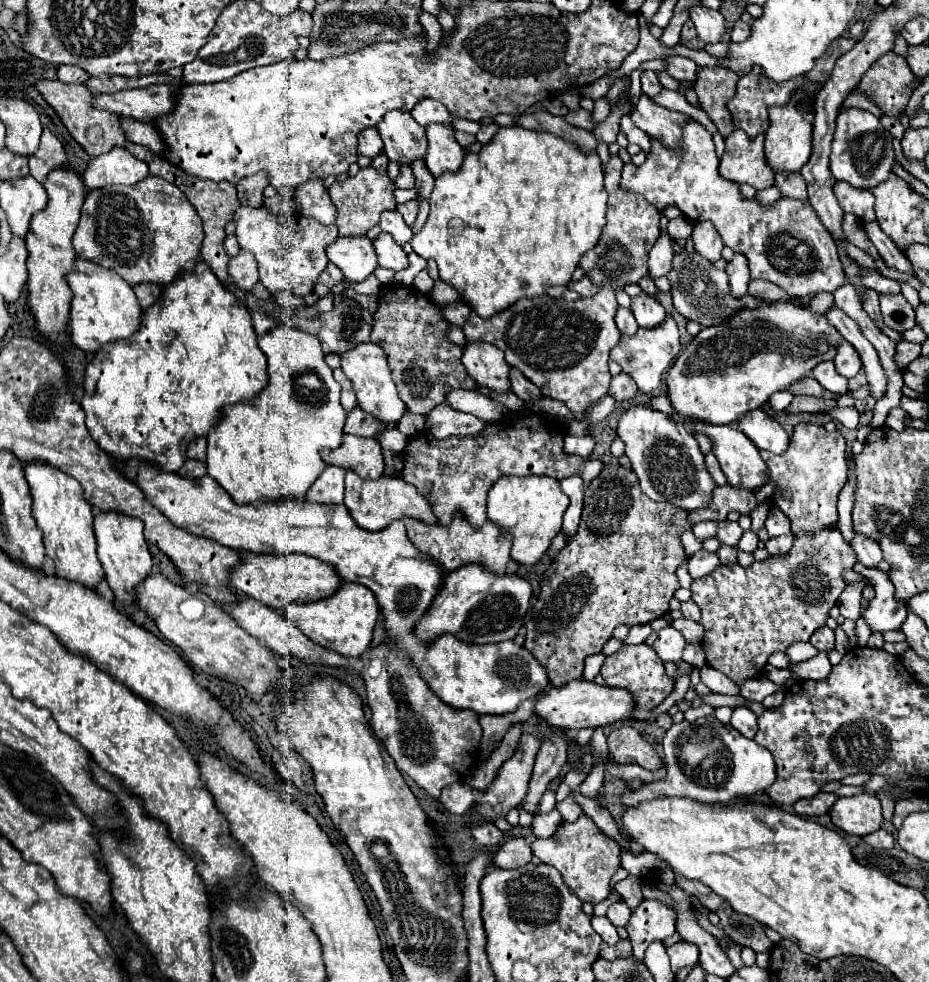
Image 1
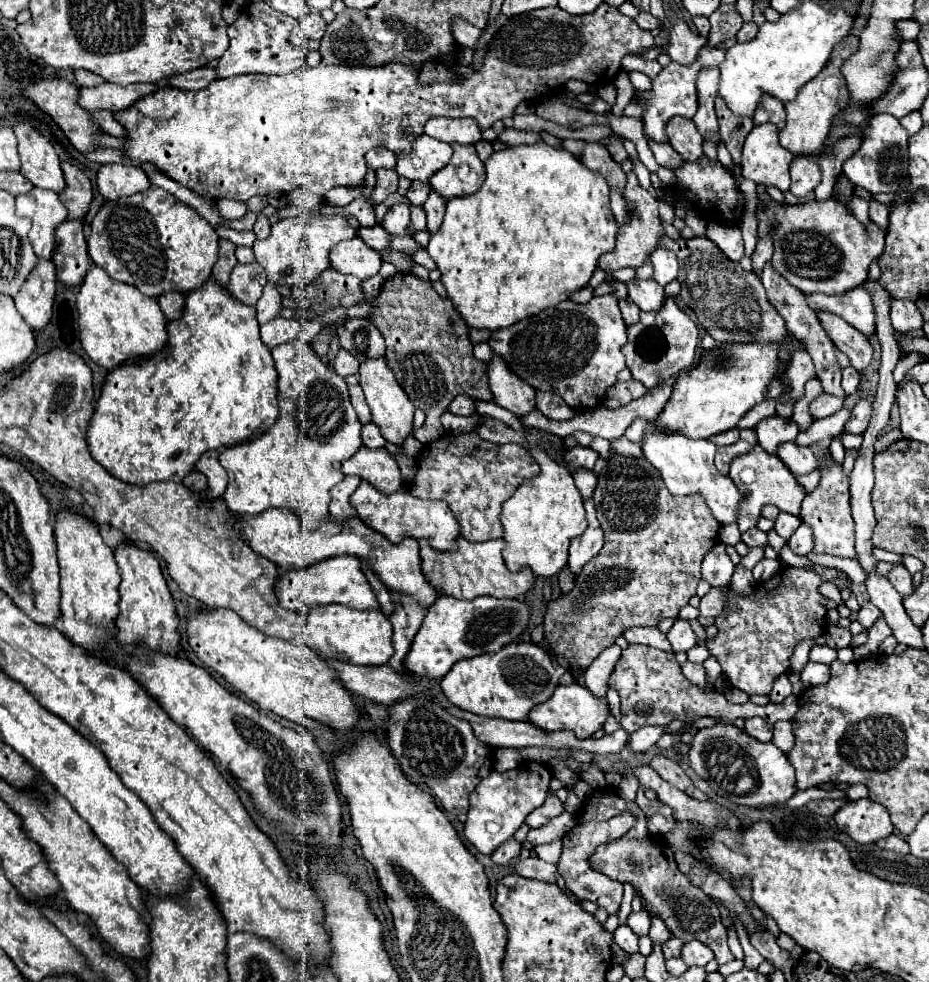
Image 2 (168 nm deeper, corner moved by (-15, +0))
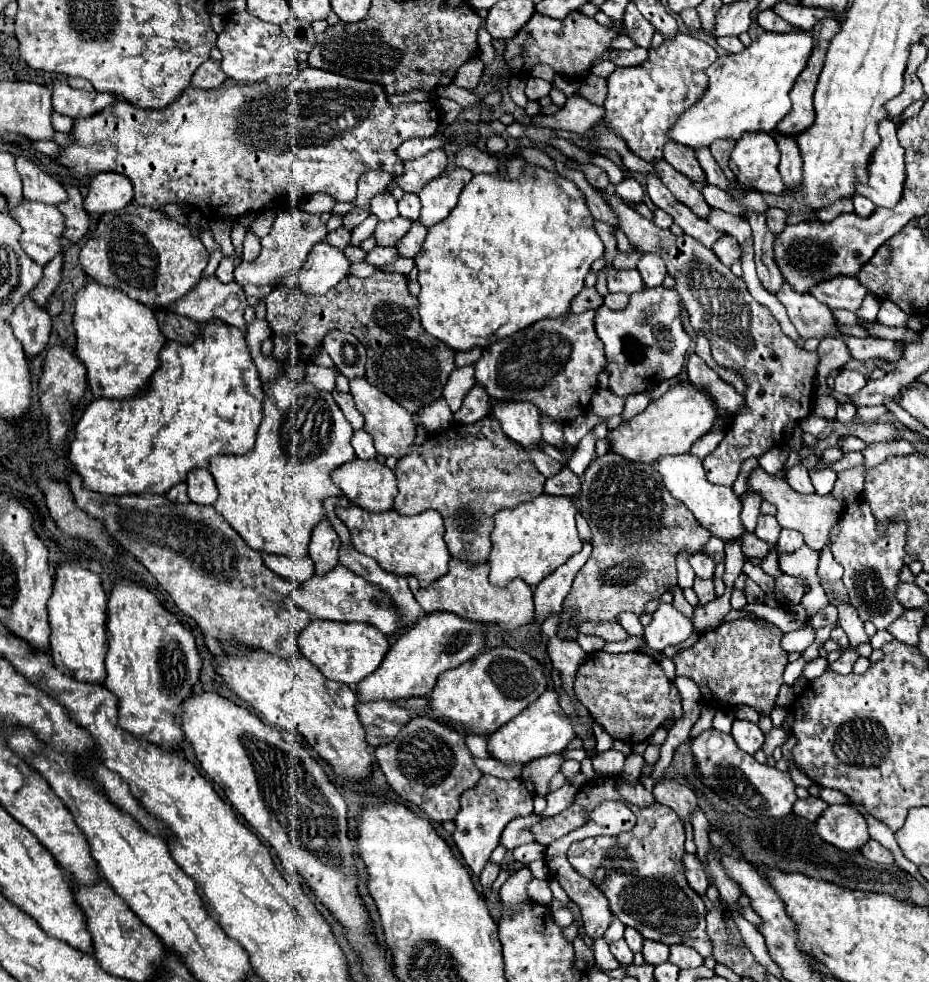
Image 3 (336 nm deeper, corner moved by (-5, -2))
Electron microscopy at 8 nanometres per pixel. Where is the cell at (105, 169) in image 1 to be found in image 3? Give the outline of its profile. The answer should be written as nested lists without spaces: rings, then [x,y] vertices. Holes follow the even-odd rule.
[[[99,172],[89,184],[89,194],[85,198],[85,210],[89,214],[117,212],[133,200],[131,180],[117,172]]]

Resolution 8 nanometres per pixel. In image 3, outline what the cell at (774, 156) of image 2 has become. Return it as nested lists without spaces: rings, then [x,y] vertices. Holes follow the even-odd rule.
[[[747,132],[735,144],[729,166],[735,178],[751,190],[781,194],[785,184],[779,176],[779,148],[767,132]]]

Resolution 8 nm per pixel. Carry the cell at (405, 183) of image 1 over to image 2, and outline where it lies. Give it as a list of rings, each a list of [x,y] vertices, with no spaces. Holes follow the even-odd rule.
[[[411,182],[411,188],[409,188],[409,192],[407,192],[407,200],[409,200],[409,204],[413,204],[413,206],[423,206],[429,192],[431,192],[429,184]]]

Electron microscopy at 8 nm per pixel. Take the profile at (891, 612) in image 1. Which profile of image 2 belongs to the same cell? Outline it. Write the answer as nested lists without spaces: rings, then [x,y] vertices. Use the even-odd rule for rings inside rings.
[[[879,618],[879,620],[867,630],[867,642],[865,642],[865,646],[859,646],[859,648],[853,650],[855,660],[865,660],[865,658],[875,656],[879,644],[881,644],[889,634],[891,634],[891,630],[889,630],[887,622],[885,622],[883,618]],[[863,648],[865,648],[865,650],[863,650]]]

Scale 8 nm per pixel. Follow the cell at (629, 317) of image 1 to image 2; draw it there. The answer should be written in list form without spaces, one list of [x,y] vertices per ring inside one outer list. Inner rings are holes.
[[[619,300],[619,308],[621,308],[621,314],[623,314],[623,320],[625,324],[635,324],[639,322],[639,306],[635,306],[631,300]]]

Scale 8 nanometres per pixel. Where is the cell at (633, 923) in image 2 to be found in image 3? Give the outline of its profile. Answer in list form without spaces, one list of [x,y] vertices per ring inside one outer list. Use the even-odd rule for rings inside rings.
[[[625,928],[625,942],[629,944],[629,948],[633,950],[633,952],[641,952],[641,946],[643,946],[643,936],[635,930],[635,928]]]

